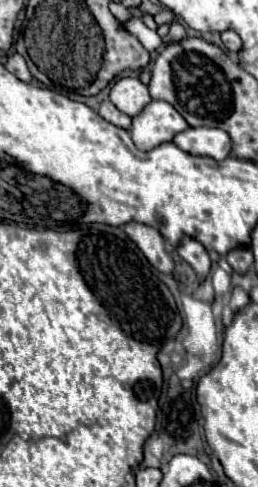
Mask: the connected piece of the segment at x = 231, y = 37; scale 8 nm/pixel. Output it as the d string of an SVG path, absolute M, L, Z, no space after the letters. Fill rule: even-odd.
M228 30L228 32L224 32L224 46L226 46L230 52L238 54L238 52L240 52L240 48L242 48L242 40L238 38L238 34L236 34L236 32Z

